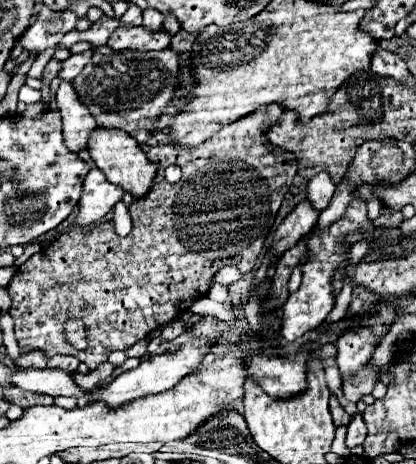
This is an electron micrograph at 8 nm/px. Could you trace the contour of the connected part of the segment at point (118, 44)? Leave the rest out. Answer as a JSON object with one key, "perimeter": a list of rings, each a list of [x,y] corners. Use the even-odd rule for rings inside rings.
{"perimeter":[[[118,27],[110,39],[108,39],[108,47],[112,47],[114,51],[124,51],[124,49],[132,49],[132,51],[160,51],[166,49],[170,45],[170,35],[166,31],[158,31],[158,33],[148,33],[144,27]]]}

